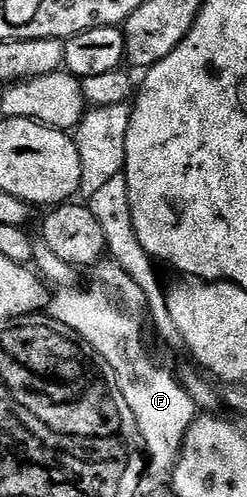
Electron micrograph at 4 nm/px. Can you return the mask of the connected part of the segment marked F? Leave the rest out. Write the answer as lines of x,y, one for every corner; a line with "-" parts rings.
108,264
108,266
100,265
99,278
103,282
95,282
92,284
88,290
79,290
80,288
59,288
54,291
55,295
51,298
51,310
49,309
50,317
56,318
61,324
65,324
65,328
73,328
73,332
77,332
77,336
81,336
85,341
91,345
92,350
95,351
96,355
105,363
109,368
113,368
113,372
117,376
119,387
121,388
122,395
125,396
125,402
129,404
129,412
133,412
133,420
137,420
137,428
139,429
139,437
142,441
143,448
146,454
146,457
149,461
146,463
145,470
148,475
151,474
155,478
166,479
168,475
174,471
174,468
177,463
179,463
180,457
183,452
183,435
187,433
187,430
190,428
197,417
197,407
195,401
189,396
189,392
186,388
183,387
182,381
177,377
177,374
174,374
167,366
162,366
161,363
155,359
155,354
153,351
147,347
147,334
143,331
143,322
145,324
144,315
141,313
139,315
139,310
137,307
131,303
131,294
133,295
133,287
130,279
124,276
114,265

